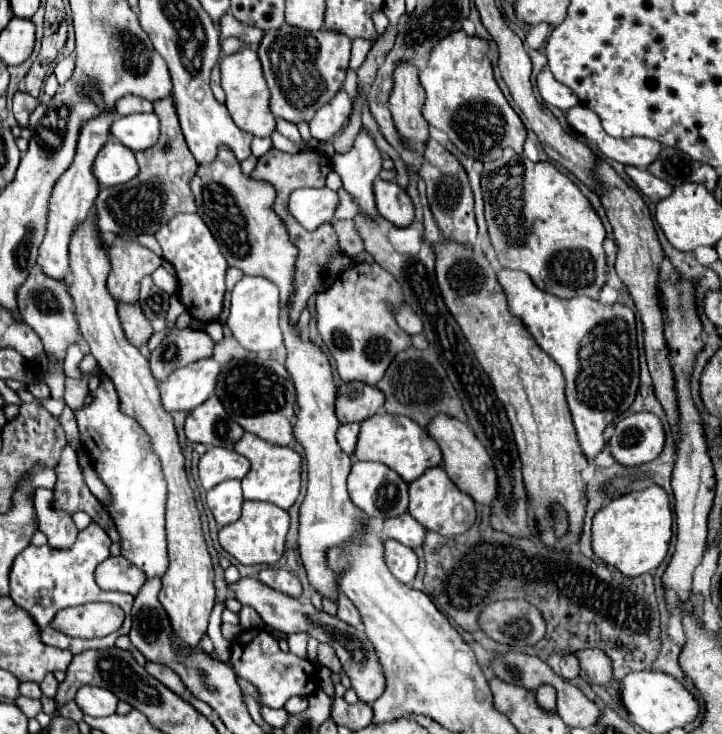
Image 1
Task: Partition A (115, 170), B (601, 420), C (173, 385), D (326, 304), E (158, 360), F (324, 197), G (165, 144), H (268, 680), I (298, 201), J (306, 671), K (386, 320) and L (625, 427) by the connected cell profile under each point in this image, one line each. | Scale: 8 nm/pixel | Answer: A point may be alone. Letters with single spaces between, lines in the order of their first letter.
A
B
C
D K
E
F I
G
H J
L

